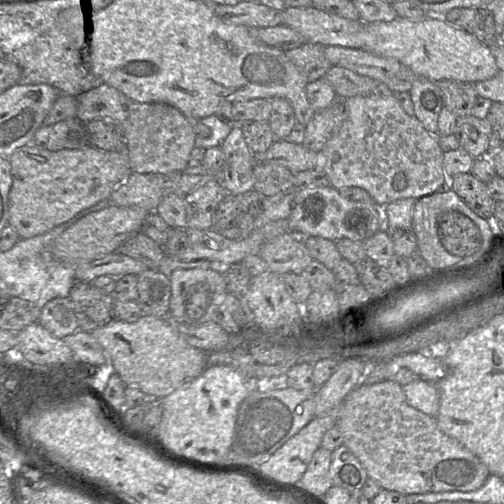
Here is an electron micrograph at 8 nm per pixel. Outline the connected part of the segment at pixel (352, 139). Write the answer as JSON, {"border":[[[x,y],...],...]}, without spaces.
{"border":[[[396,94],[388,97],[368,97],[354,96],[344,99],[346,111],[346,119],[339,130],[328,140],[320,153],[321,169],[329,178],[330,186],[336,189],[346,187],[358,187],[367,191],[375,204],[384,207],[389,203],[403,198],[419,199],[421,197],[431,195],[437,192],[445,183],[448,183],[449,178],[443,166],[443,151],[441,150],[436,136],[430,134],[421,122],[415,117],[408,115],[399,104]]]}

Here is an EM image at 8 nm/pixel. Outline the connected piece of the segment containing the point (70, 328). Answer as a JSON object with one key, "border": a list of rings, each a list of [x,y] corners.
{"border":[[[54,298],[48,301],[41,308],[38,323],[59,339],[76,332],[78,320],[71,299]]]}

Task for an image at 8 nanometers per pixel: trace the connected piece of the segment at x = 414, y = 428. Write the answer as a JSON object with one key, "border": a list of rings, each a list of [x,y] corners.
{"border":[[[384,380],[374,384],[360,383],[355,387],[343,400],[338,408],[338,419],[336,427],[340,430],[343,437],[343,445],[348,447],[352,453],[358,458],[365,468],[369,478],[374,479],[382,487],[382,489],[396,491],[403,495],[423,494],[428,492],[445,492],[445,491],[475,491],[484,485],[488,477],[491,475],[487,466],[470,450],[457,440],[444,434],[438,427],[435,417],[429,416],[411,406],[406,402],[402,386],[391,380]]]}

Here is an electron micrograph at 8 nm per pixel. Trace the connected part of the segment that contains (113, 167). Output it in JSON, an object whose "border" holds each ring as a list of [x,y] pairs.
{"border":[[[31,142],[17,149],[9,157],[9,161],[11,164],[11,173],[13,179],[12,187],[9,193],[9,225],[11,225],[17,231],[20,236],[20,239],[28,239],[34,236],[44,234],[52,230],[53,228],[69,221],[83,210],[88,209],[105,199],[108,199],[113,193],[113,191],[121,183],[123,183],[125,179],[133,172],[130,166],[127,148],[125,150],[120,151],[107,151],[89,145],[80,149],[62,149],[59,151],[50,151],[41,146],[36,145],[34,142]]]}

